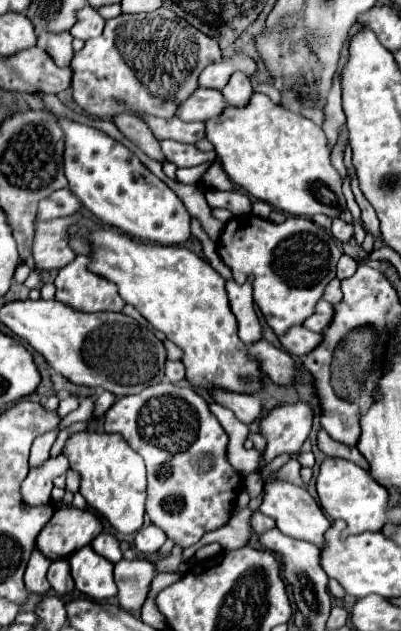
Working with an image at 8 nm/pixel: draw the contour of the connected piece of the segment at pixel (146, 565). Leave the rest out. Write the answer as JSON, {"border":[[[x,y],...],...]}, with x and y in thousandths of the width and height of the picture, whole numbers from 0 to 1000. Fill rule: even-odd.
{"border":[[[304,886],[284,895],[284,921],[294,930],[294,956],[304,965],[344,971],[374,937],[374,921],[389,911],[389,899],[374,889]]]}

